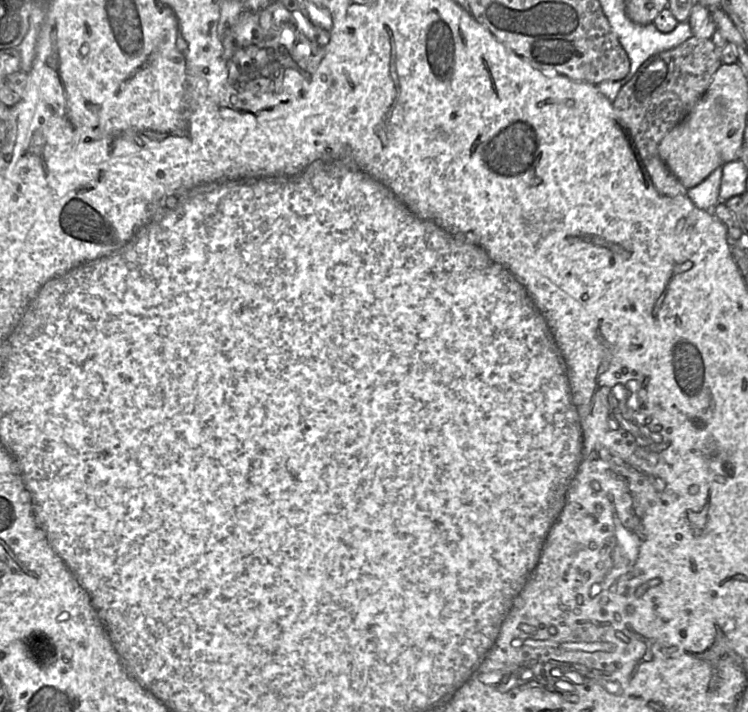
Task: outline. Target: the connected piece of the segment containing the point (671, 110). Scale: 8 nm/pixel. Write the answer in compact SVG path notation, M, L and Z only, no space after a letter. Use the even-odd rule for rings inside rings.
M692 35L680 45L649 57L620 89L612 102L618 121L627 132L660 195L670 197L687 195L688 189L662 161L658 145L664 136L693 110L721 65L722 49L718 48L711 39Z

